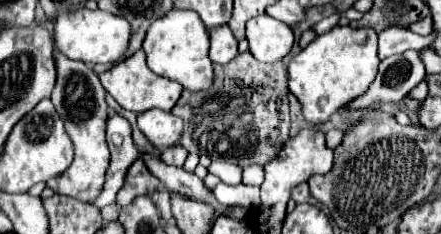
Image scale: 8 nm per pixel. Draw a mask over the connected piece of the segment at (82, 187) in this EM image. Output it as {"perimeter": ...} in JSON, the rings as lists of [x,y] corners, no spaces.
{"perimeter":[[[55,51],[55,63],[57,63],[57,85],[53,89],[51,101],[65,123],[67,135],[73,139],[75,157],[69,169],[47,181],[47,187],[53,193],[69,195],[79,201],[93,201],[95,195],[99,195],[105,179],[105,171],[109,167],[109,147],[105,141],[105,125],[109,119],[109,107],[105,103],[105,89],[99,83],[99,77],[93,69],[89,69],[85,63],[65,59],[61,53]]]}

